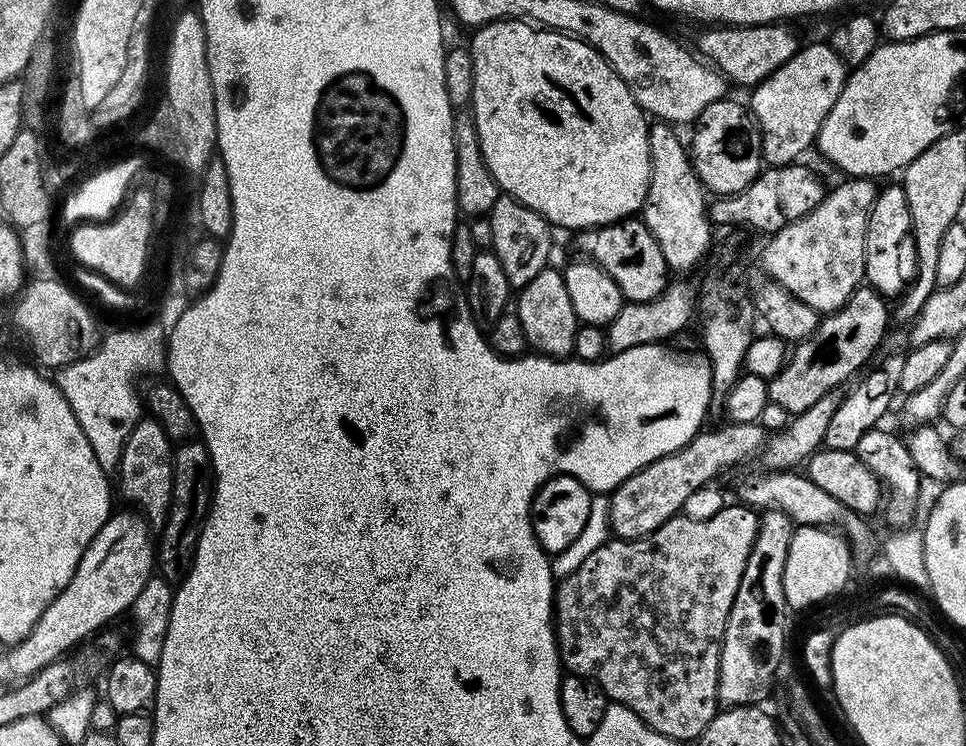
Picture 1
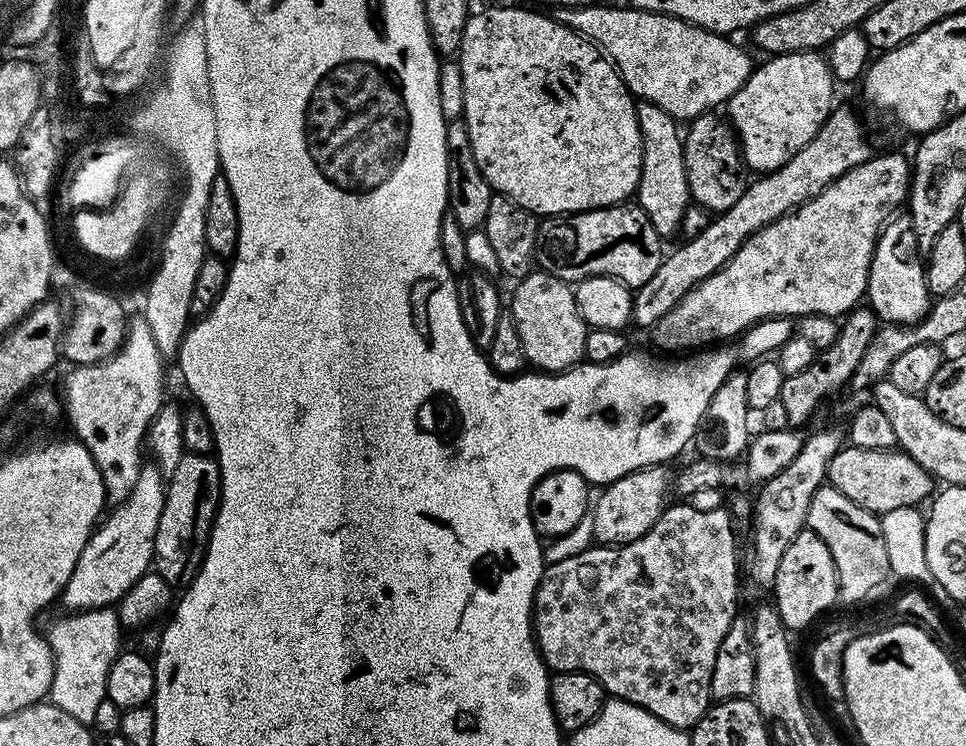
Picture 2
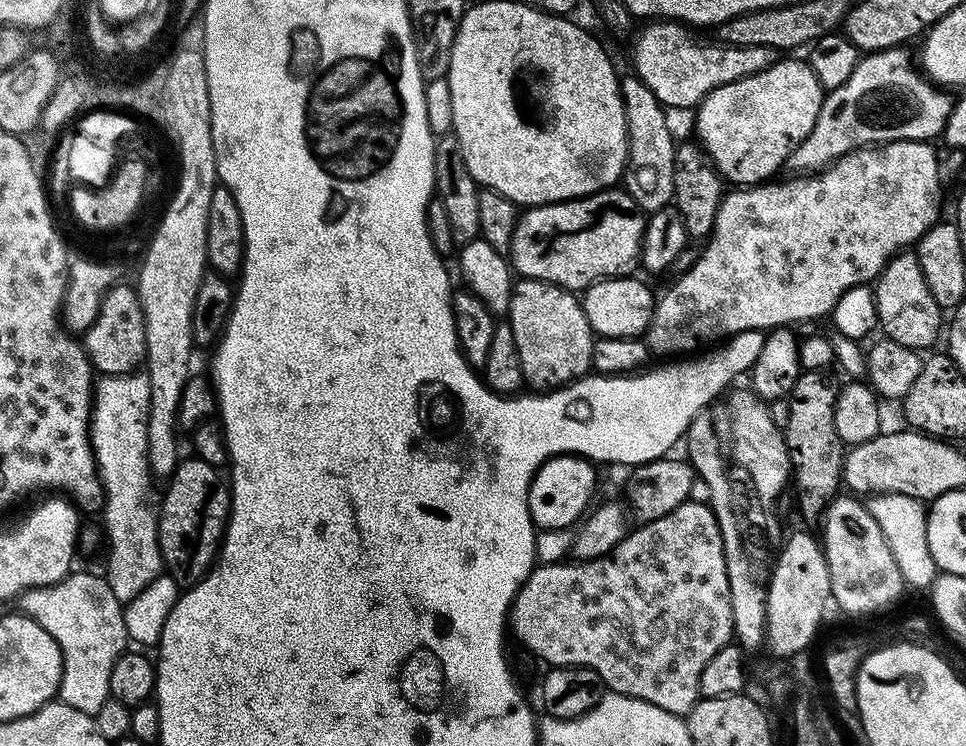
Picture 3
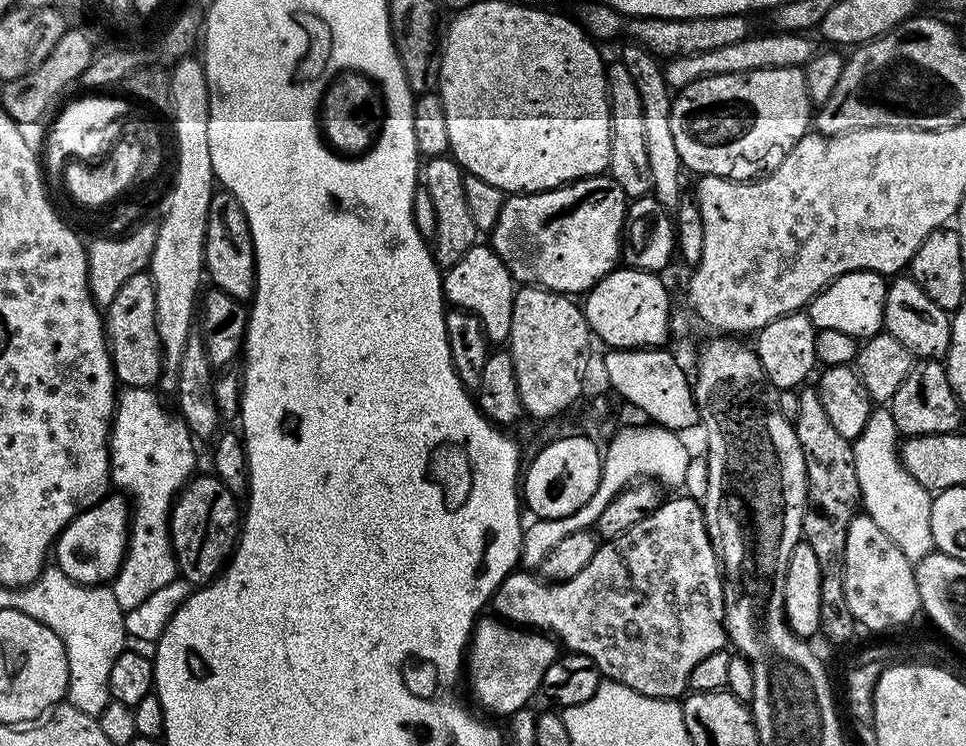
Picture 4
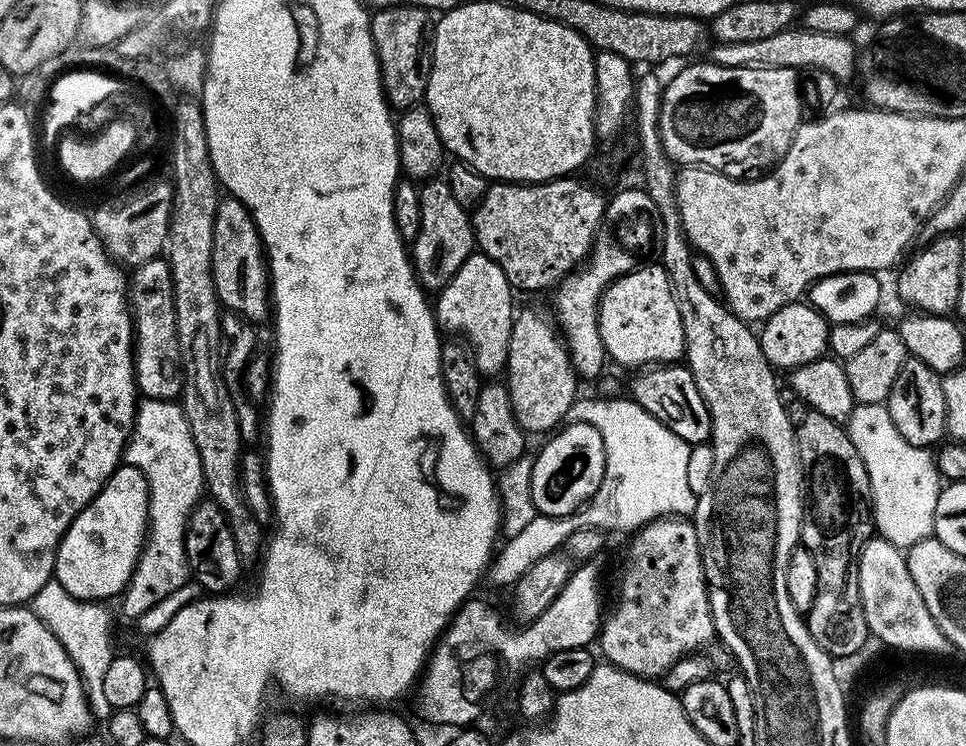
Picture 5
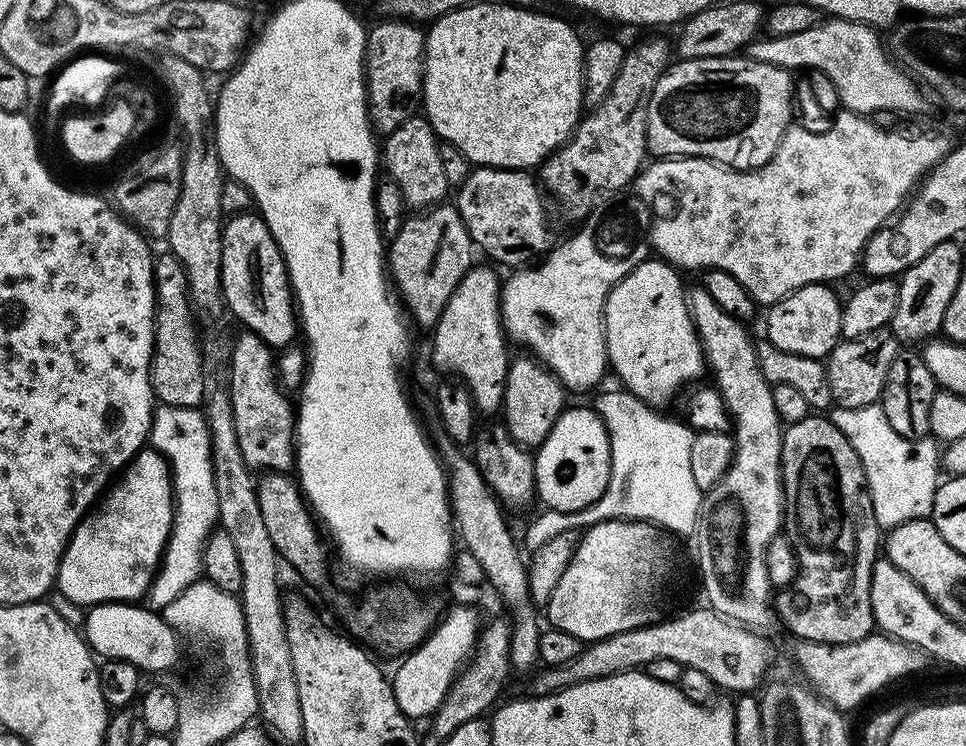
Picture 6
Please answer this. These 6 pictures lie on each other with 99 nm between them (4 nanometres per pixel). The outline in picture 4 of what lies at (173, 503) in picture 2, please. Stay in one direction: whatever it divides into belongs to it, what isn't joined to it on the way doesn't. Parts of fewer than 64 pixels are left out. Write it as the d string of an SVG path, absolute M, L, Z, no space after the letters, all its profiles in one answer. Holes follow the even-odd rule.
M215 474L200 475L193 475L184 485L168 520L176 571L193 586L210 584L225 571L232 553L236 551L242 527L242 508L236 505L236 493L230 491Z

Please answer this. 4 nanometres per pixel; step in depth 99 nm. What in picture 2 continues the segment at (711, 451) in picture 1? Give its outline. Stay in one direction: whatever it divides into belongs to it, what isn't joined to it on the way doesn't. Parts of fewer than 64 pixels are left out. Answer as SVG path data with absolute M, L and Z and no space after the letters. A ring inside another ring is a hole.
M664 466L639 468L599 489L600 497L597 500L595 497L590 508L592 539L597 545L629 544L642 538L642 534L646 534L646 530L658 522L669 499L668 492L670 496L670 472L668 476L666 469Z

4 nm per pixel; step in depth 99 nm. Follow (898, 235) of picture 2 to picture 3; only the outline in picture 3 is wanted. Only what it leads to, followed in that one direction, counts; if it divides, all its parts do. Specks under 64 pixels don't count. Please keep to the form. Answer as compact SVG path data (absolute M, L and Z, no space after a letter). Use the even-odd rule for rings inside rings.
M905 250L896 253L888 264L880 271L874 281L877 306L878 328L887 339L902 342L902 346L910 346L917 350L931 349L936 339L942 336L942 309L934 302L934 294L930 294L930 286L926 286L926 278L922 278L922 266L918 266L915 251Z

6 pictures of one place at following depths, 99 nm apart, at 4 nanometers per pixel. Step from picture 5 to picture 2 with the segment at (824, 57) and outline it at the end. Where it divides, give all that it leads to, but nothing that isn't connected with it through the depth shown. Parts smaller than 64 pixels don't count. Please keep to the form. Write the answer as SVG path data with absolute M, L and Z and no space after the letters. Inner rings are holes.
M562 8L559 9L560 23L573 28L580 35L592 41L607 56L616 68L616 73L624 79L625 86L633 97L654 102L662 106L666 114L675 116L677 121L687 122L704 112L711 112L727 105L729 98L752 77L754 63L735 44L735 39L719 32L711 32L697 24L679 20L677 16L667 16L661 12L647 12L641 8Z

